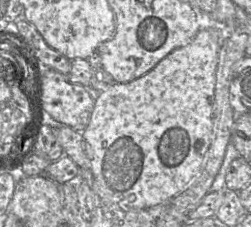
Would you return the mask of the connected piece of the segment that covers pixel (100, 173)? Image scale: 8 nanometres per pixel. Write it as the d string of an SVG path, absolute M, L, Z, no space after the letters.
M201 28L195 37L186 45L176 48L160 60L154 68L143 76L126 83L116 83L106 91L101 92L95 101L90 122L82 132L87 144L87 155L90 160L90 170L95 183L102 191L121 208L144 209L169 202L174 196L185 189L199 172L208 151L212 134L212 106L214 102L214 88L216 68L218 63L219 36L217 30Z

